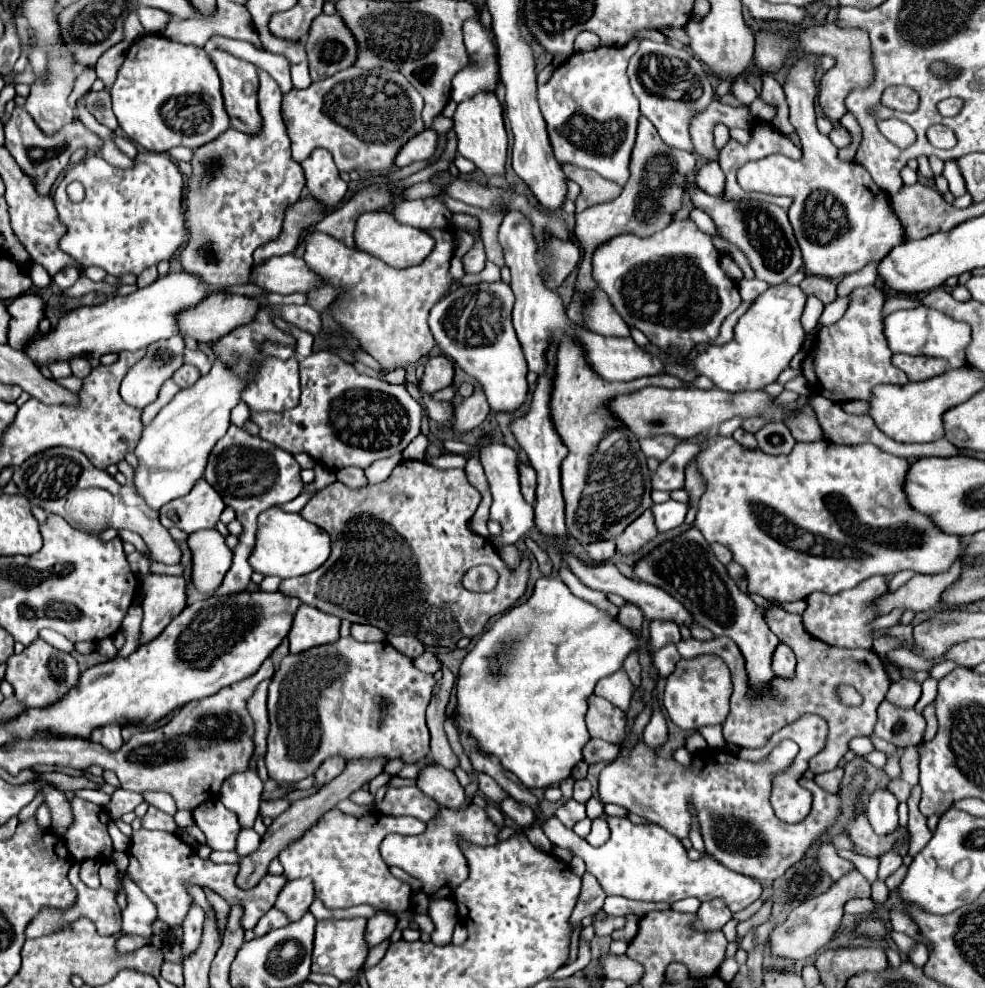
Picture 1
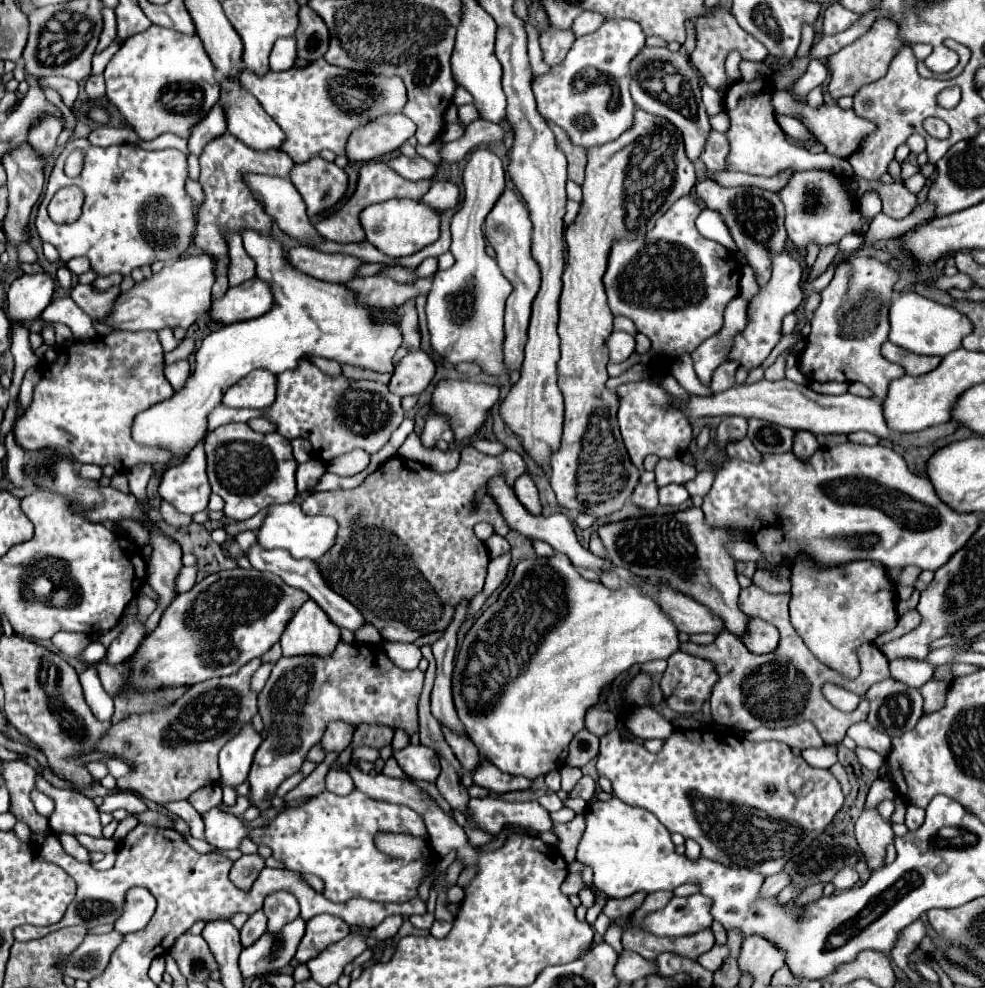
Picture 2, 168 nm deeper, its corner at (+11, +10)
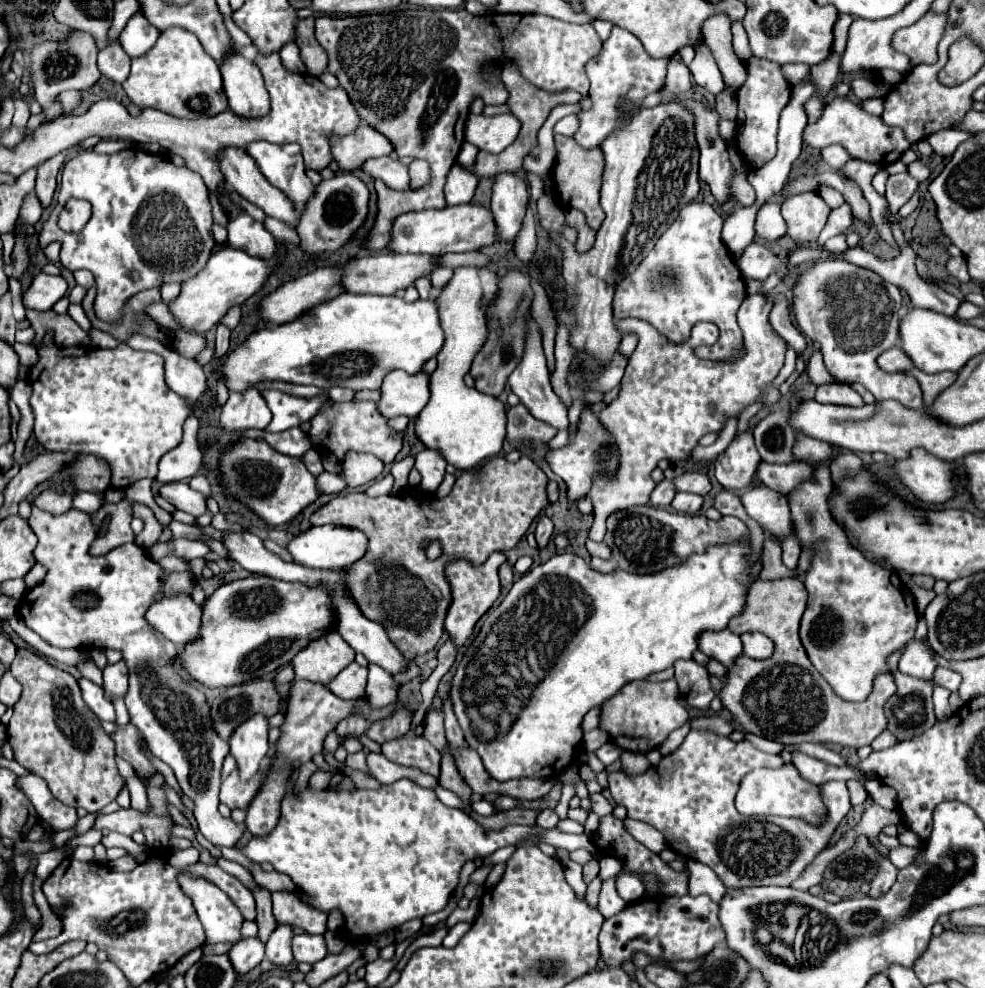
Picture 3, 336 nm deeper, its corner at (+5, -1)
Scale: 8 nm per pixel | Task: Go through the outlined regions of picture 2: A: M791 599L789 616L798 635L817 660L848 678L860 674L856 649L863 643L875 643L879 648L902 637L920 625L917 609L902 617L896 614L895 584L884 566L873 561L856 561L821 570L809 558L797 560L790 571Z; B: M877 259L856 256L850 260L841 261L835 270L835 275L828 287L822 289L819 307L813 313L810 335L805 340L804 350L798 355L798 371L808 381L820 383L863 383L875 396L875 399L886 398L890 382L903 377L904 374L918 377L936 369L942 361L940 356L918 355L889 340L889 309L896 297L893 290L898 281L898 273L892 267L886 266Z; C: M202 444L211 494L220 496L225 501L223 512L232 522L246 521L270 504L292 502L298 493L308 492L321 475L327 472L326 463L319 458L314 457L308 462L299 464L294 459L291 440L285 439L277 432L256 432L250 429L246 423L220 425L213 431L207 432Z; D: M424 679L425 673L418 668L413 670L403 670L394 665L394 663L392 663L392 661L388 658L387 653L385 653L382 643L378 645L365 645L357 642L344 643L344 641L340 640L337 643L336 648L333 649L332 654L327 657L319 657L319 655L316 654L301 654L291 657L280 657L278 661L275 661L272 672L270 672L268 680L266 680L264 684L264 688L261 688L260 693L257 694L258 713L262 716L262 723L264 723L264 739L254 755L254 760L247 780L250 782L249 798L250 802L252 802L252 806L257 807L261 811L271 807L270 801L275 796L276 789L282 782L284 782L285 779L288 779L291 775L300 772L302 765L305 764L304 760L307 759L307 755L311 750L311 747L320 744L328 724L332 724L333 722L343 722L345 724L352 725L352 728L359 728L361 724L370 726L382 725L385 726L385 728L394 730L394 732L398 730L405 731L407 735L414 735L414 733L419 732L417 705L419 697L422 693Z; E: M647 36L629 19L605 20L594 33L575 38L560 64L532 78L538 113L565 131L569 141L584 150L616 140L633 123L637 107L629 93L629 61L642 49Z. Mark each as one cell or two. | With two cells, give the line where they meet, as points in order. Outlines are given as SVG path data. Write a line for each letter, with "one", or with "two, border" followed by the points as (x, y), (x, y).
A: two, border (899, 617), (892, 628), (881, 633), (872, 641)
B: two, border (889, 340), (881, 346), (881, 354), (888, 360), (899, 364), (905, 373)
C: two, border (298, 463), (294, 474), (296, 490), (298, 492)
D: one
E: one

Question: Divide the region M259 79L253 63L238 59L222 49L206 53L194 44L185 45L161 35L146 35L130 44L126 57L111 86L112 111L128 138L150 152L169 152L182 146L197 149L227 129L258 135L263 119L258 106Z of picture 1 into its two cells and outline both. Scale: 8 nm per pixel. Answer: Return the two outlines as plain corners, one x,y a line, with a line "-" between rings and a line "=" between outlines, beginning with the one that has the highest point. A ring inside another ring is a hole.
146,35
130,44
111,86
112,111
128,138
150,152
182,146
197,149
230,128
220,77
205,49
161,35
=
218,48
209,51
208,55
220,77
222,97
230,121
230,128
248,135
258,135
262,131
263,119
258,106
259,79
256,66

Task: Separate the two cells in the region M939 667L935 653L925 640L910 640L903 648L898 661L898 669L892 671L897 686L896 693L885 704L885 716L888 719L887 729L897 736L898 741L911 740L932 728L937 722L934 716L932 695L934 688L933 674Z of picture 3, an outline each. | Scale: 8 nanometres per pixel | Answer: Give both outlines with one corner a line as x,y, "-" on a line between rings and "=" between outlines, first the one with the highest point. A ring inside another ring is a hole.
913,638
903,648
897,670
921,680
933,681
933,674
937,667
939,665
935,660
935,653
927,641
=
899,670
892,671
897,686
896,693
885,704
885,716
888,719
887,729
897,736
898,741
911,740
932,728
937,722
934,716
932,695
933,681
921,680
918,677
902,674

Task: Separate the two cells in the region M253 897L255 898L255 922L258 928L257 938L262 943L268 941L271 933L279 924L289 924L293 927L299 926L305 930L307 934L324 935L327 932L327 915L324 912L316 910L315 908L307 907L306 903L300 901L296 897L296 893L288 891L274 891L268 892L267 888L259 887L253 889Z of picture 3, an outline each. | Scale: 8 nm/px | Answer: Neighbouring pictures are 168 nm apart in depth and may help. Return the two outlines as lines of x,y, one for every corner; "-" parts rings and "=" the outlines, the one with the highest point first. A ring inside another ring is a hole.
267,888
253,889
253,897
255,898
255,922
258,928
257,938
265,943
278,927
279,922
274,917
271,893
=
274,891
271,893
273,914
279,924
289,924
293,927
299,926
307,934
324,935
327,932
327,915
315,908
307,907
306,903
296,897
296,893
288,891

